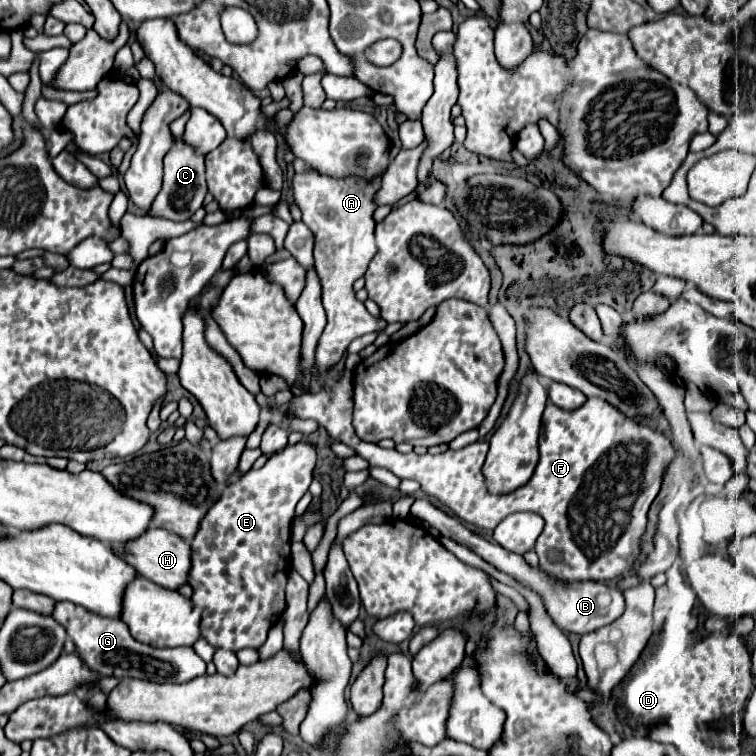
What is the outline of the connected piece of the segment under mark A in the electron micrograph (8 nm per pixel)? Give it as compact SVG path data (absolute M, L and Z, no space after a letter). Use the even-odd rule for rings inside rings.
M310 170L308 174L296 174L292 180L294 200L302 210L302 222L314 234L316 272L320 276L322 304L328 316L328 324L316 348L316 366L320 370L332 368L344 356L348 344L354 338L382 332L388 326L384 318L370 316L364 304L356 300L352 290L354 280L364 276L372 256L376 254L376 242L374 242L376 224L372 220L376 206L372 202L372 196L378 190L378 186L380 186L380 180L372 180L372 182L364 178L334 180L328 176L320 176L314 170Z

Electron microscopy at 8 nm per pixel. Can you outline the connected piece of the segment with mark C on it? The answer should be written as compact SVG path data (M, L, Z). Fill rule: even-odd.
M172 144L168 154L164 156L164 182L156 200L150 206L148 216L166 218L166 220L188 220L198 208L204 204L206 196L206 164L204 156L196 152L196 148L188 148L188 144Z

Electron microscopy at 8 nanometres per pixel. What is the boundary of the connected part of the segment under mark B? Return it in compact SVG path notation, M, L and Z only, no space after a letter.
M418 498L414 504L412 504L412 516L414 518L420 518L420 520L426 520L428 524L434 524L434 528L438 528L444 536L456 541L468 547L475 552L478 556L482 556L484 560L488 560L490 564L494 564L498 570L506 572L506 574L512 574L514 578L518 578L522 584L530 586L532 590L536 590L544 600L546 600L546 608L548 608L548 614L552 616L554 624L564 630L564 632L574 632L574 634L588 634L588 632L594 632L596 628L602 628L602 626L608 626L612 624L614 620L618 620L622 614L624 614L624 608L626 608L626 600L624 600L624 592L614 588L614 586L608 586L608 584L572 584L572 586L566 586L566 584L558 584L556 580L550 580L540 568L530 568L524 558L520 554L512 554L508 550L504 550L502 546L494 544L494 542L488 542L484 540L482 536L474 534L472 530L468 530L456 516L450 516L446 514L444 510L436 508L432 502L424 500L424 498Z

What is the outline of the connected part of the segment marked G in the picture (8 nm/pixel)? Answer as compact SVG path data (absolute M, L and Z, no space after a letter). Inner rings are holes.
M56 602L52 616L56 616L56 620L68 630L68 636L74 640L82 660L100 676L114 676L114 678L132 676L150 682L182 684L196 676L206 674L206 662L192 648L188 646L154 648L150 644L144 644L128 632L128 626L122 620L102 618L72 602Z

